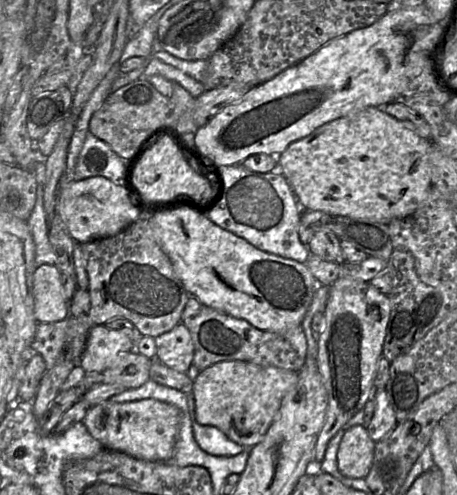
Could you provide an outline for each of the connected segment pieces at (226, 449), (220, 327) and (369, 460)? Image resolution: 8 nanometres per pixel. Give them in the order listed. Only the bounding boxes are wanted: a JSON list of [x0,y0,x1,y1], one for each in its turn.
[[192,421,244,456],[181,297,307,372],[337,427,375,479]]

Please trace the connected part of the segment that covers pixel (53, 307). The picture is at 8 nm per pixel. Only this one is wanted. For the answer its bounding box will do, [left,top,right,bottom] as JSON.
[33,264,69,323]

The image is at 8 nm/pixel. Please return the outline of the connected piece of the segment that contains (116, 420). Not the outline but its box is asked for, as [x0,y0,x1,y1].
[83,399,180,462]

